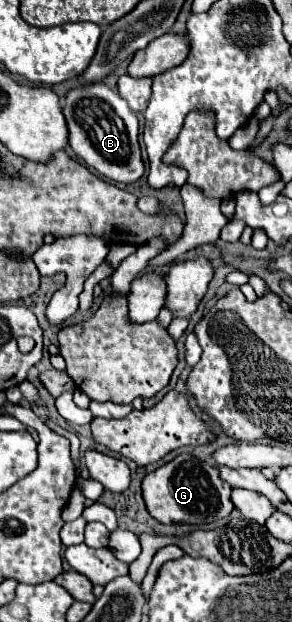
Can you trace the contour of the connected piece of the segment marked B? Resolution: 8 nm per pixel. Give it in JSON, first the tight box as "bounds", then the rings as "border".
{"bounds":[63,82,145,184],"border":[[[101,82],[73,88],[65,96],[63,116],[69,130],[69,146],[87,166],[95,168],[105,178],[123,184],[135,182],[143,176],[145,168],[137,142],[137,116],[115,90]]]}

